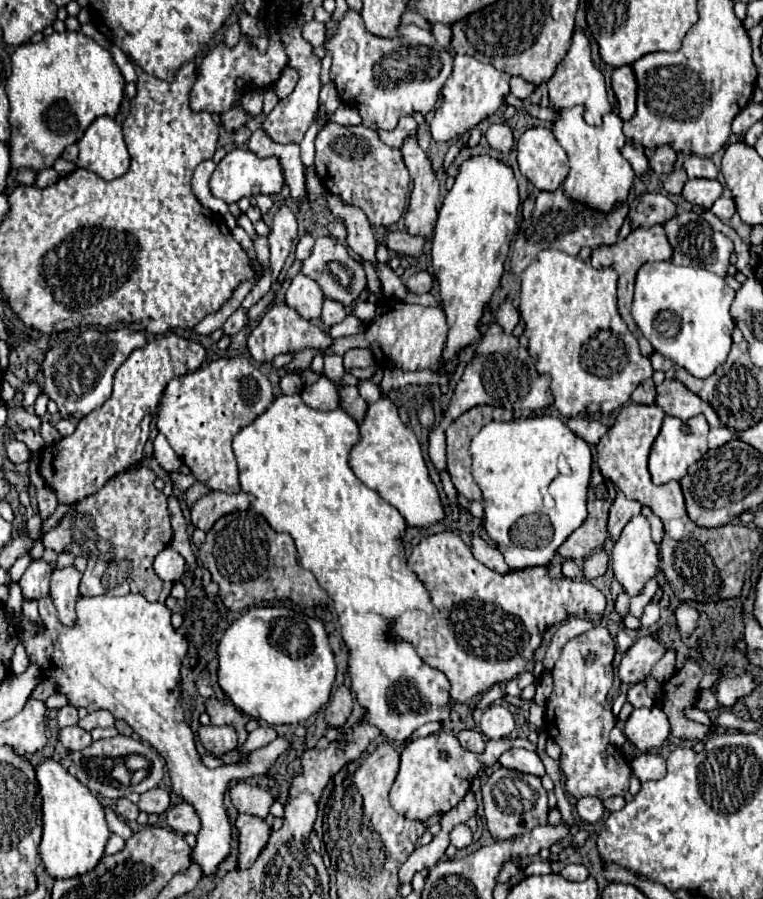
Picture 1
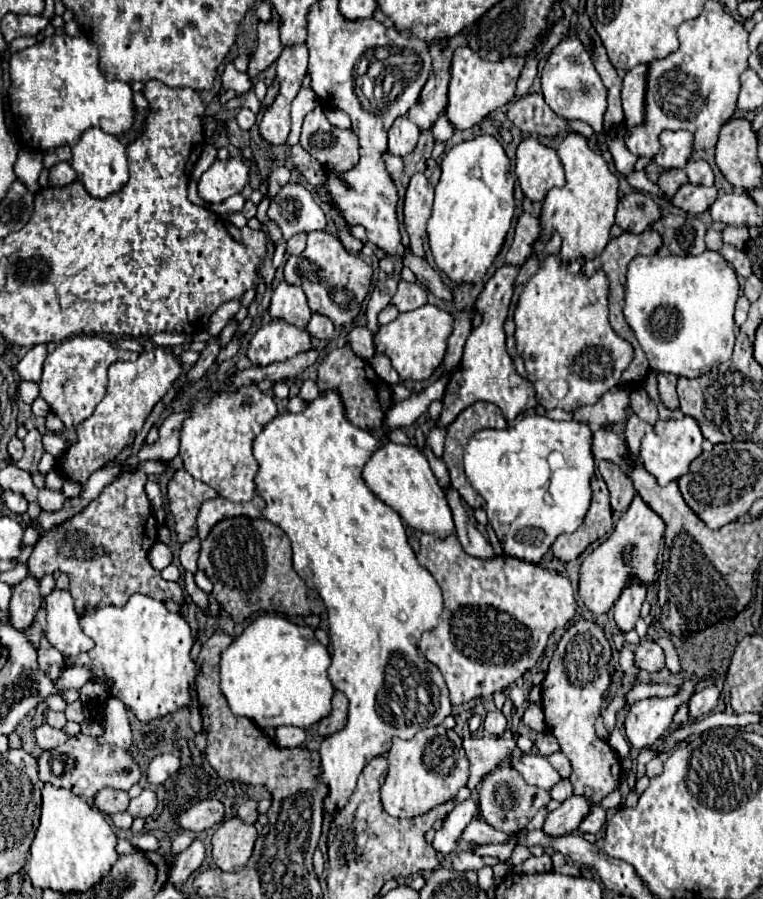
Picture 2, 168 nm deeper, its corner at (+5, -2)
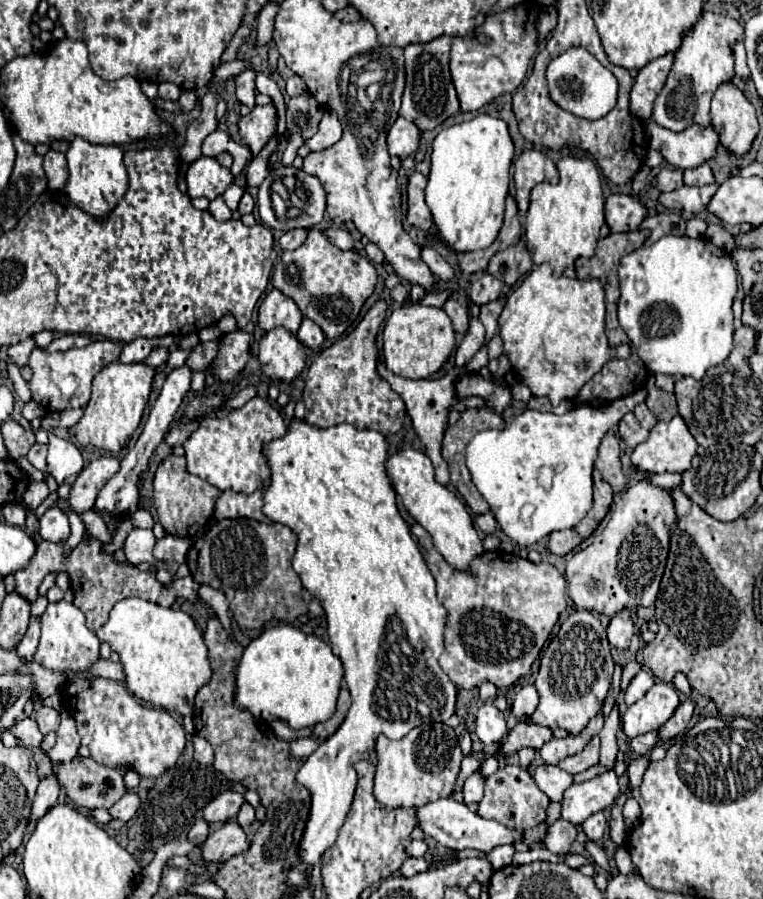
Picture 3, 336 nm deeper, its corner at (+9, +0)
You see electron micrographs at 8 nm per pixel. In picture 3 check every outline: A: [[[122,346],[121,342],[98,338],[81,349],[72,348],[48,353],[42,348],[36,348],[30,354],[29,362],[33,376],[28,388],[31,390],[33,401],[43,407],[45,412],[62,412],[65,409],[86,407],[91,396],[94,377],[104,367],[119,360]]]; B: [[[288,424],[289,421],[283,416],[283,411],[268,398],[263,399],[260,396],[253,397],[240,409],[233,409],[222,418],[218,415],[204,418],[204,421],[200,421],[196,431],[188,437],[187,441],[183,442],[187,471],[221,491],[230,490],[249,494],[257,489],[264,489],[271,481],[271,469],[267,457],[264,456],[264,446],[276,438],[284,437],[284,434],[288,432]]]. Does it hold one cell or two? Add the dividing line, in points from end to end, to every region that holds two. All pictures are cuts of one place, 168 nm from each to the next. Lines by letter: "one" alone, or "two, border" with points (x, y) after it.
A: one
B: one

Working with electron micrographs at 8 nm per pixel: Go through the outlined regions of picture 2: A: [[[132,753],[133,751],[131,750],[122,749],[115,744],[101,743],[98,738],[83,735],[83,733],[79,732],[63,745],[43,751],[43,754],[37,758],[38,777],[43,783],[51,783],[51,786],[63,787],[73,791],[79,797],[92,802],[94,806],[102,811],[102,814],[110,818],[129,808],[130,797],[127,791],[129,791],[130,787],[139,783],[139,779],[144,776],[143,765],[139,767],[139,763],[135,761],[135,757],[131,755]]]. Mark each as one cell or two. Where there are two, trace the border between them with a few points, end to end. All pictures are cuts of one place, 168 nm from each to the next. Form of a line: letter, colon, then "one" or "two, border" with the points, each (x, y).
A: two, border (126, 792), (113, 787), (104, 787), (94, 795), (92, 801)

